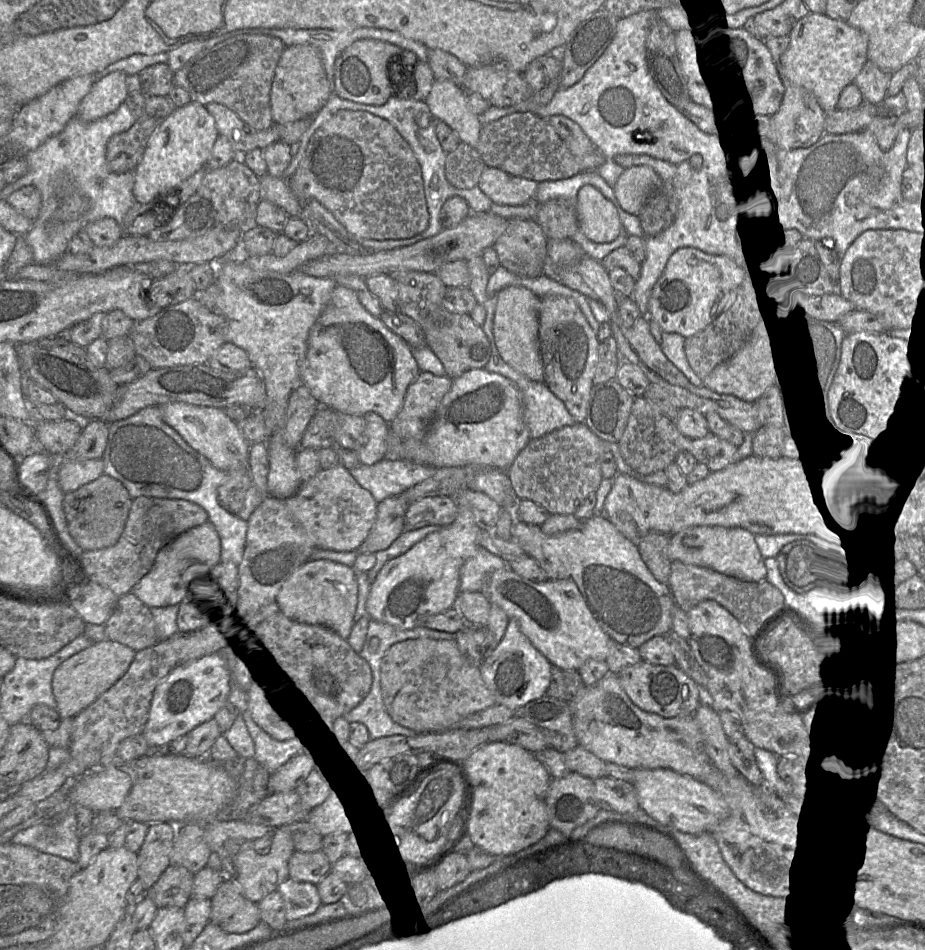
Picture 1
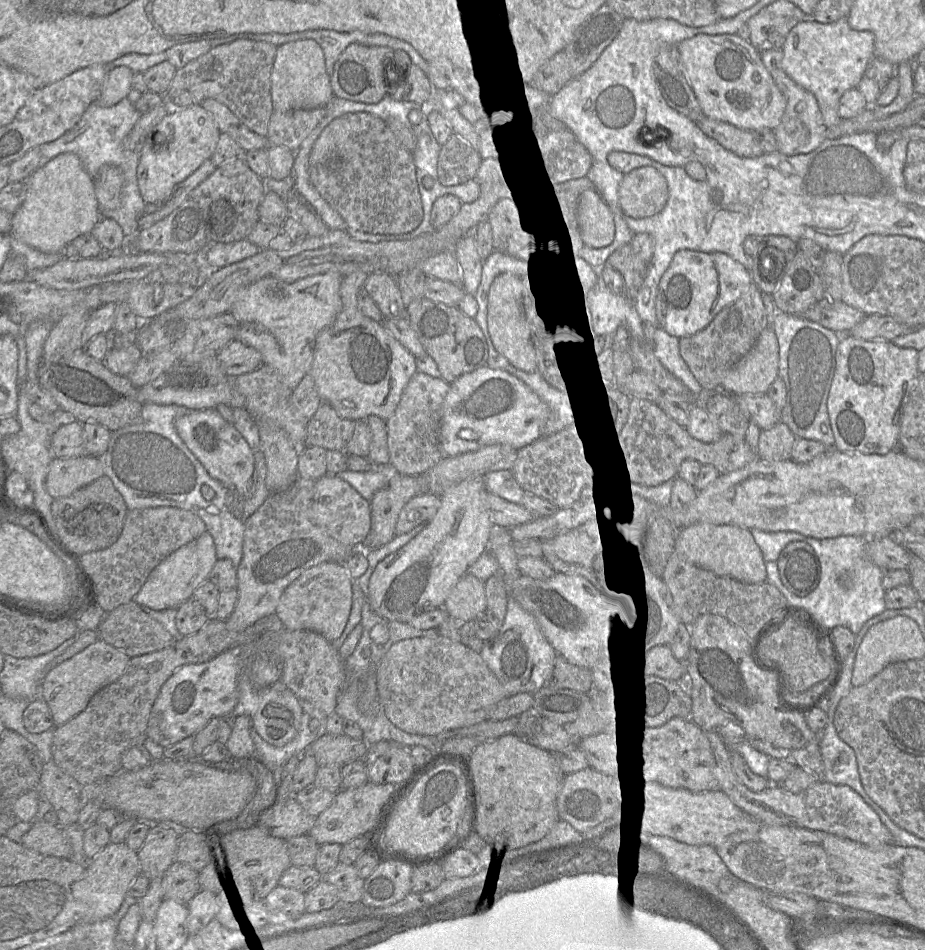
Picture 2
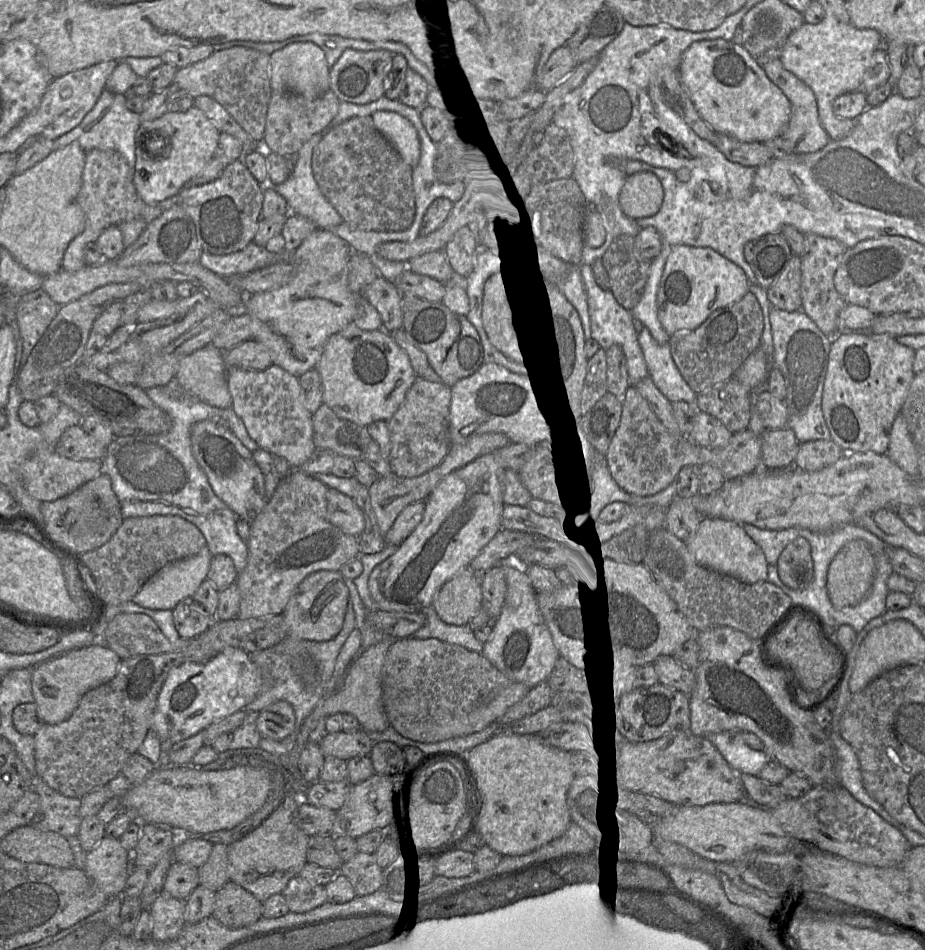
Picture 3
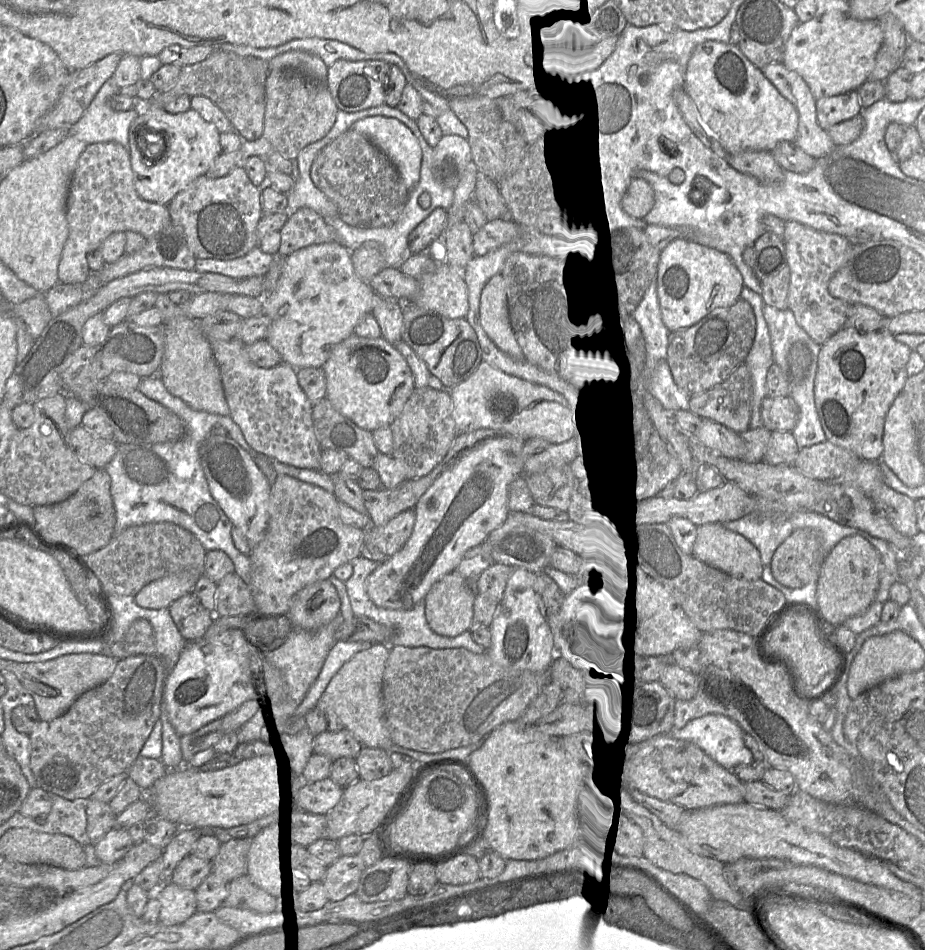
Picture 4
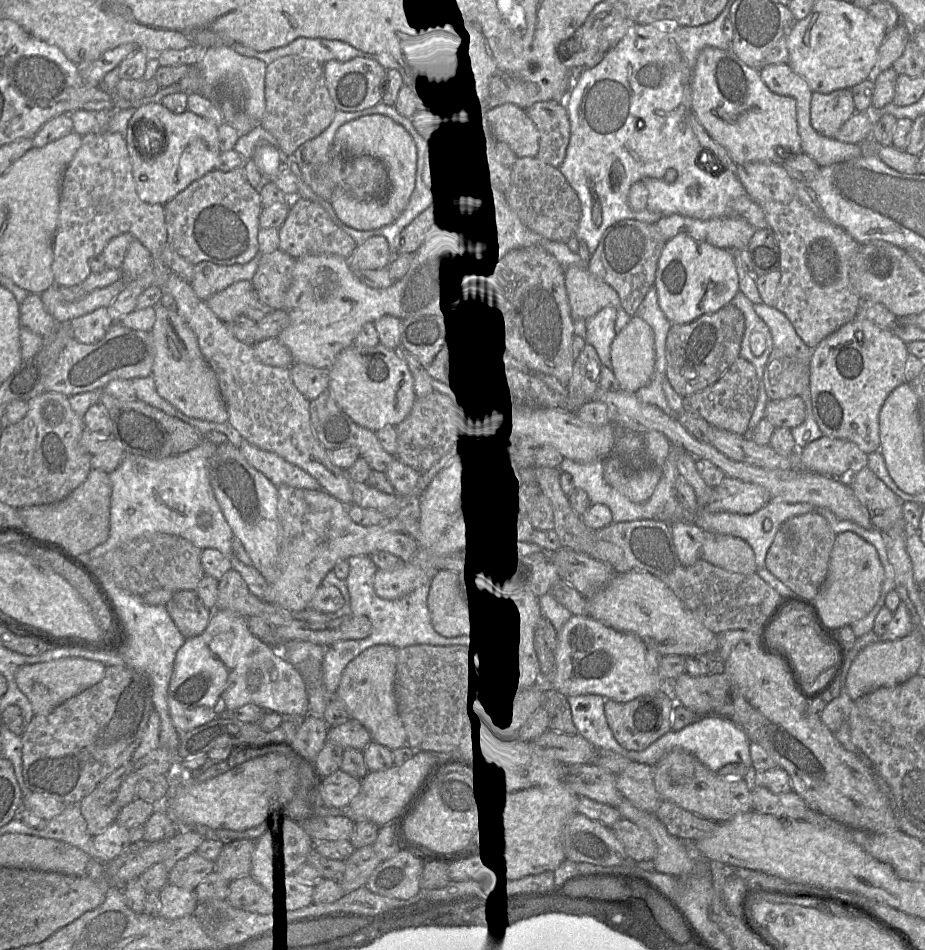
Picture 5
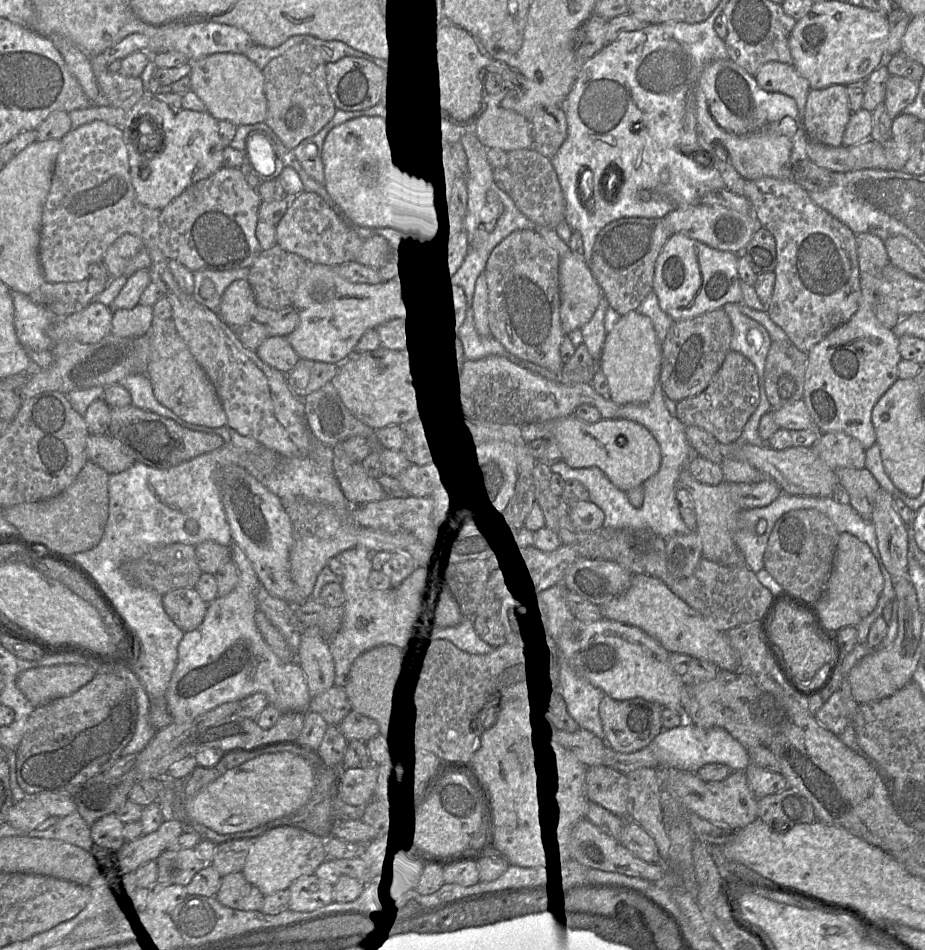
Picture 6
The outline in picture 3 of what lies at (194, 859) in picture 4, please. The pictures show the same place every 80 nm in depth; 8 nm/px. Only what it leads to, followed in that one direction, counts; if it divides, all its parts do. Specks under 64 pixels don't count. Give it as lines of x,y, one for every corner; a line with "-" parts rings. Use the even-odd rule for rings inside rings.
172,861
164,882
164,891
172,897
187,900
199,885
199,869

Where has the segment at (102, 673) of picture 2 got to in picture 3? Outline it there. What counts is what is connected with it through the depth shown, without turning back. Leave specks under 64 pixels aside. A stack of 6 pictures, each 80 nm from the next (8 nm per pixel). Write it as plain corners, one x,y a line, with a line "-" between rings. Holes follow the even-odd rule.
92,644
38,664
32,669
32,691
39,717
48,724
67,720
87,691
107,683
116,675
121,660
108,646

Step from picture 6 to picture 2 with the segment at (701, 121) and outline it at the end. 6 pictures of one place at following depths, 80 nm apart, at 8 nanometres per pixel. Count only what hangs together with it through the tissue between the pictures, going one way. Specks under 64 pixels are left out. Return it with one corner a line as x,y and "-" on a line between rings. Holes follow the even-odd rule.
698,34
679,43
678,50
691,88
705,116
750,132
764,128
772,130
780,123
786,99
765,68
761,53
750,42
736,34

